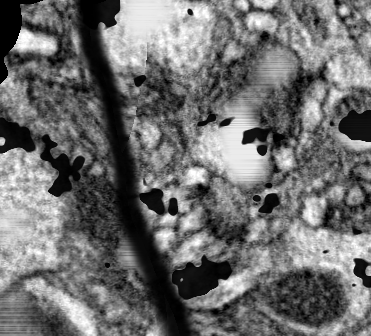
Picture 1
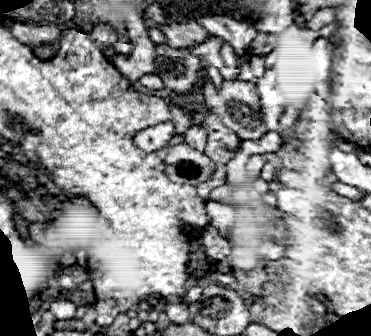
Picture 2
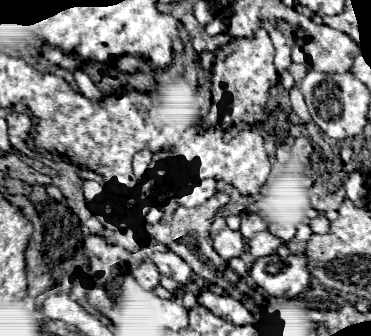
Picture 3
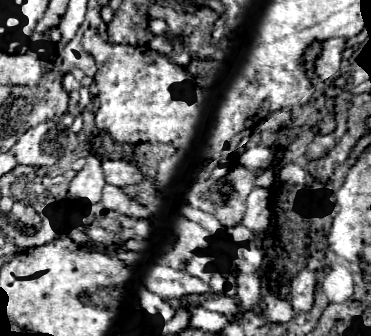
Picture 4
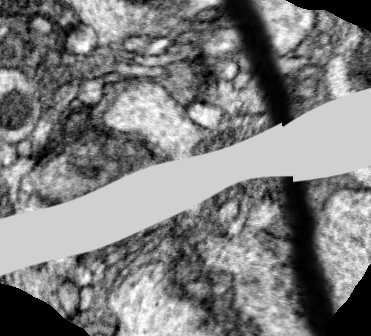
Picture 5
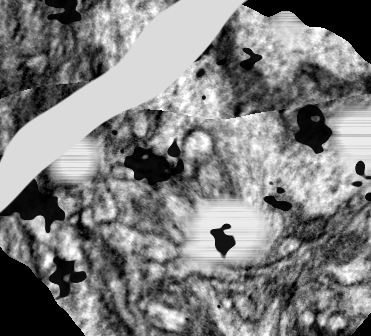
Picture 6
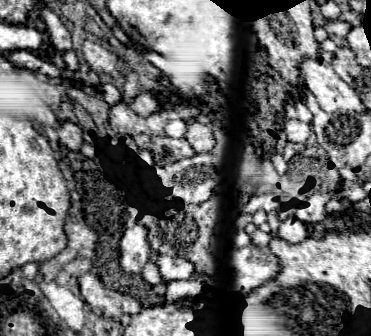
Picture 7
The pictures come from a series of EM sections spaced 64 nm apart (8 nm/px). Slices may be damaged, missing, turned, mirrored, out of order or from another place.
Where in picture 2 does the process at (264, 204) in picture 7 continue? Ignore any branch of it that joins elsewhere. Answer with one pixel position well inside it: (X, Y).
(255, 166)

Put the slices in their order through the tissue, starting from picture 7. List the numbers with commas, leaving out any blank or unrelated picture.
7, 1, 5, 3, 6, 4, 2

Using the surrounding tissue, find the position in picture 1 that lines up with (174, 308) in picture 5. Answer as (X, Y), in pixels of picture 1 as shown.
(129, 58)

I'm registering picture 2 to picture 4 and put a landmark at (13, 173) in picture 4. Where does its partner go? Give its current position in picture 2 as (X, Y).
(260, 325)

